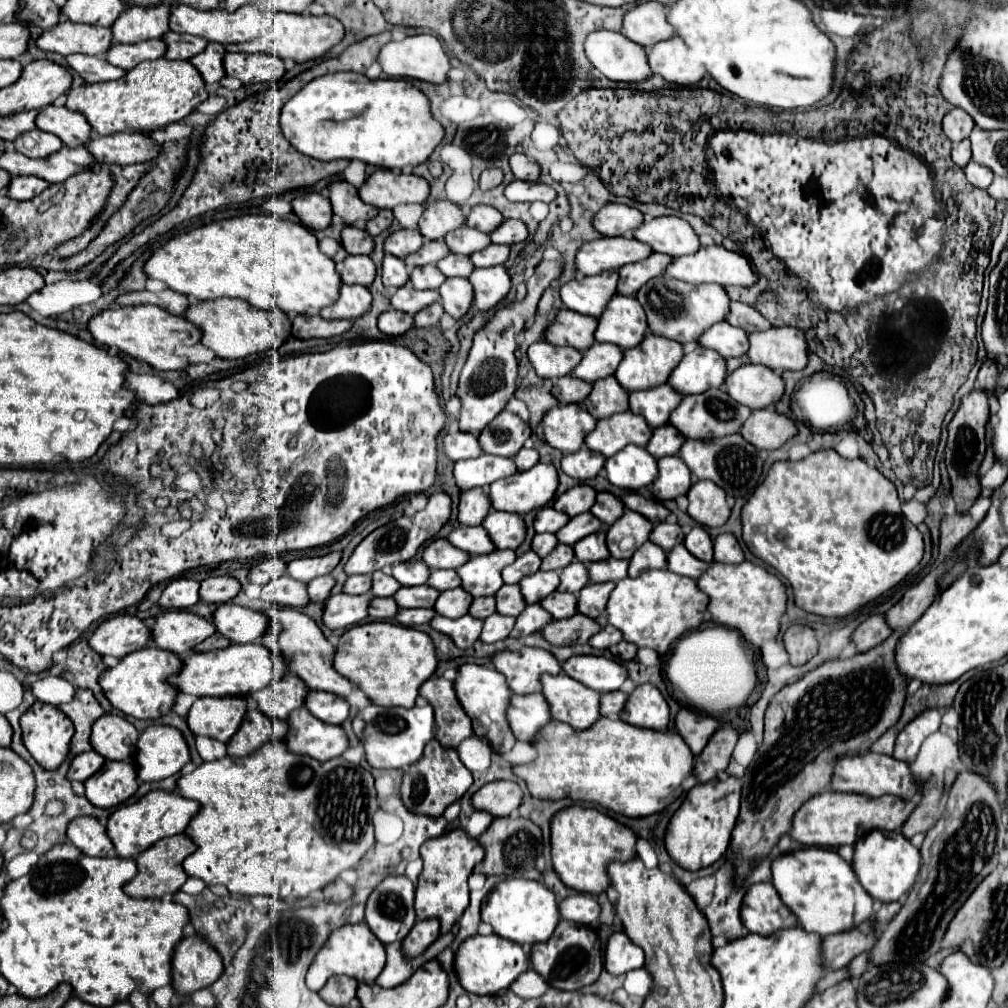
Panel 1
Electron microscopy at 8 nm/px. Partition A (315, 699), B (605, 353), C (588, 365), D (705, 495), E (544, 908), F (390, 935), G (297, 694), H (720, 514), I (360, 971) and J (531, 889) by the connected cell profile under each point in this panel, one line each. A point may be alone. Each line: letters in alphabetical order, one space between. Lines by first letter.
A
B C
D H
E J
F
G
I

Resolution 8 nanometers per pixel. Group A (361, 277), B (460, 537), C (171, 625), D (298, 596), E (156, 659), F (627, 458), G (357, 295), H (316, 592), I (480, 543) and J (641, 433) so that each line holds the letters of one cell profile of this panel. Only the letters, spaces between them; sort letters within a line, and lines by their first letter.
A
B I
C
D
E
F
G
H
J

